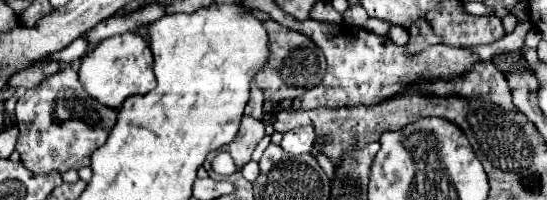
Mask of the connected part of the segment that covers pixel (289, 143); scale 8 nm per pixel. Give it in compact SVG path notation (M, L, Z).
M305 125L305 127L297 127L297 129L291 129L283 135L283 141L281 141L281 147L287 151L287 153L293 153L293 155L301 155L301 153L307 153L307 149L311 149L315 141L315 129L311 125Z

